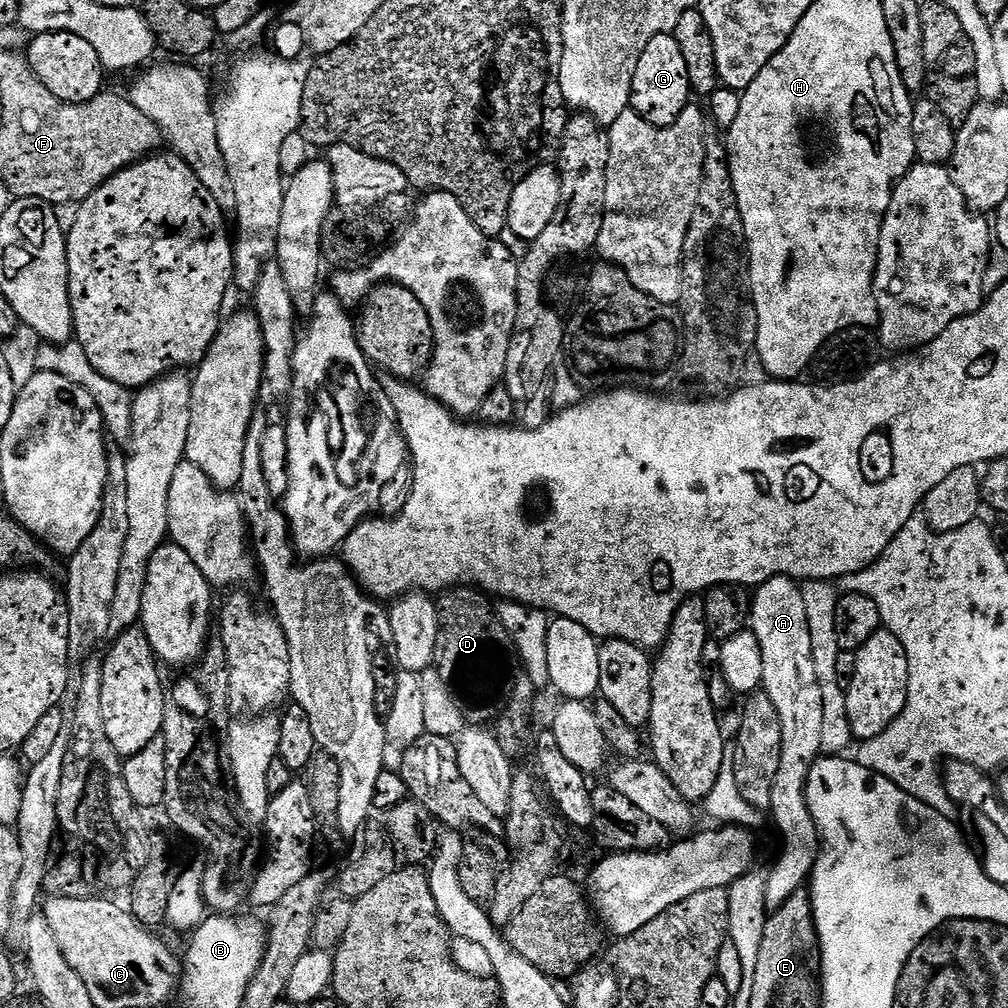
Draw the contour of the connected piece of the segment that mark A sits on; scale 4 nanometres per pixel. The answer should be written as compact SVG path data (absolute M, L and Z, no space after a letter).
M775 576L759 585L750 600L750 631L755 634L762 650L762 692L769 696L770 702L777 708L781 720L782 742L781 761L777 777L774 778L770 815L778 831L784 835L784 849L776 856L772 869L767 869L765 882L765 906L775 910L790 898L790 894L801 891L812 875L818 855L818 837L816 823L808 812L808 803L804 801L804 784L808 781L810 770L821 755L822 746L822 690L812 657L810 646L810 626L806 626L806 602L802 602L801 585L786 576Z

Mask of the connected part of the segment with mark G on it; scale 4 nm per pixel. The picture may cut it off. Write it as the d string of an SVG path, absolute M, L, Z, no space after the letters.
M660 32L650 38L650 42L646 42L646 50L642 50L642 58L638 58L638 70L634 70L631 111L656 128L669 128L680 117L682 110L689 107L688 96L692 95L686 61L682 58L682 50L678 50L675 35Z

